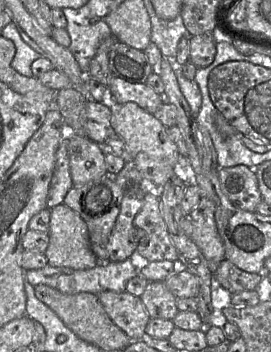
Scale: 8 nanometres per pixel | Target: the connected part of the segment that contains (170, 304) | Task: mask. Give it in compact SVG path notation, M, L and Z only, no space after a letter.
M151 281L140 297L153 319L173 320L178 314L177 297L166 287L163 281Z

